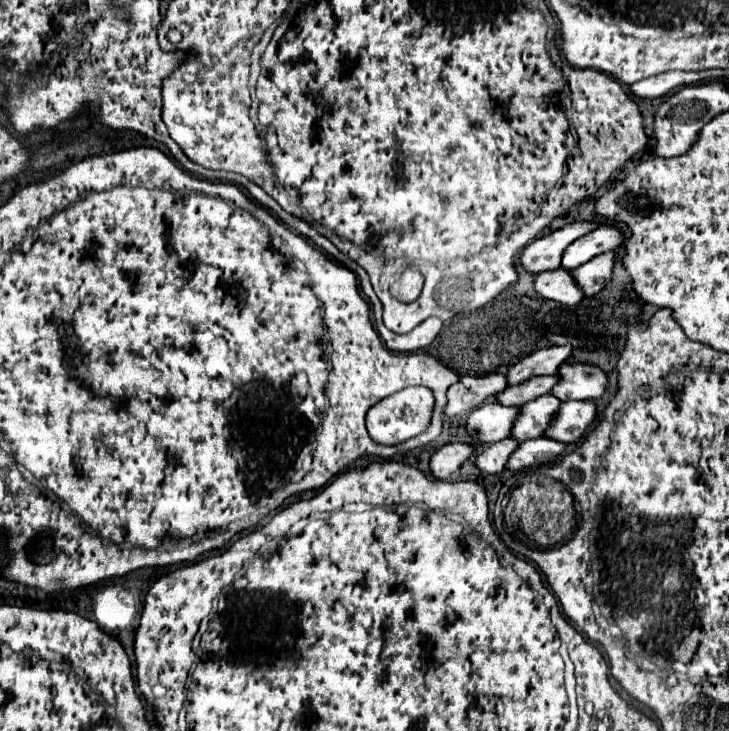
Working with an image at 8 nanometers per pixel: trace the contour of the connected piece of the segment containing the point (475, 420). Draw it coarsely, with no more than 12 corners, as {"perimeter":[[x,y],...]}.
{"perimeter":[[487,402],[469,414],[479,442],[511,436],[519,406]]}

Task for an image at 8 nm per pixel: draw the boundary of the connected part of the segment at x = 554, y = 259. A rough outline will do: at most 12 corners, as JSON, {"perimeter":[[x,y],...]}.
{"perimeter":[[575,220],[531,242],[521,264],[533,272],[561,266],[563,250],[595,230],[595,220]]}

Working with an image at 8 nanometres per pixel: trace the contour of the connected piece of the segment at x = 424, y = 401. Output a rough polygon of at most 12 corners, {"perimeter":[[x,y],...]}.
{"perimeter":[[411,386],[371,406],[367,430],[395,446],[423,434],[433,392]]}

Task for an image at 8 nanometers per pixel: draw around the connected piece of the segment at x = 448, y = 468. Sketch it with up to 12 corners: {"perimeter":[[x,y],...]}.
{"perimeter":[[449,442],[431,456],[439,480],[457,472],[475,452],[473,444]]}

